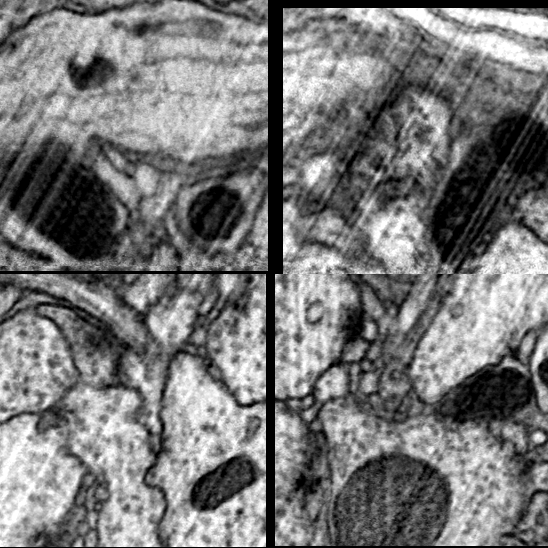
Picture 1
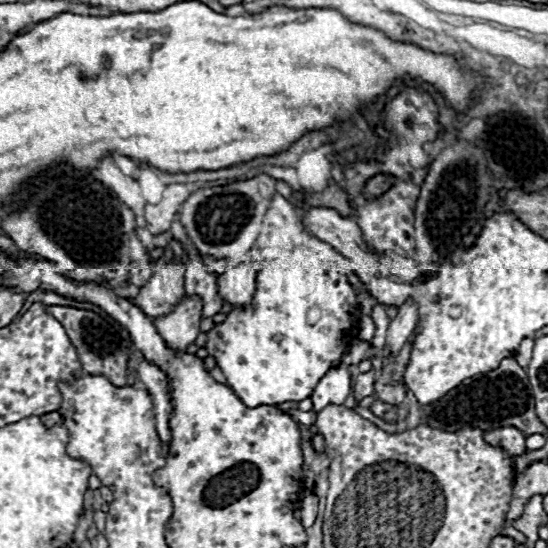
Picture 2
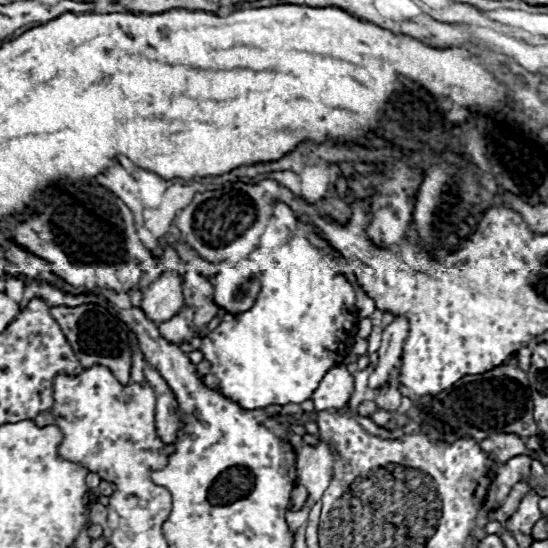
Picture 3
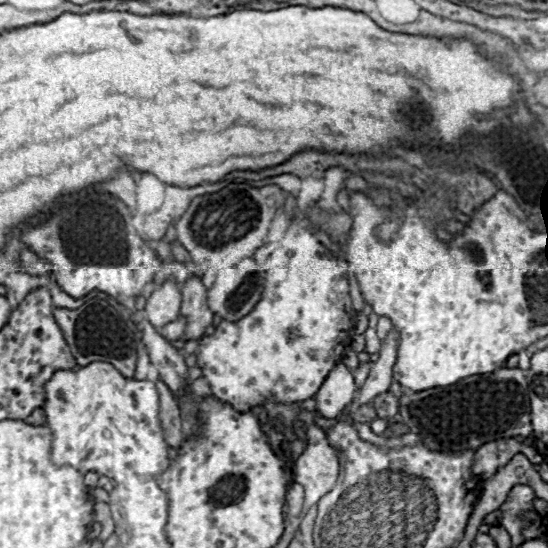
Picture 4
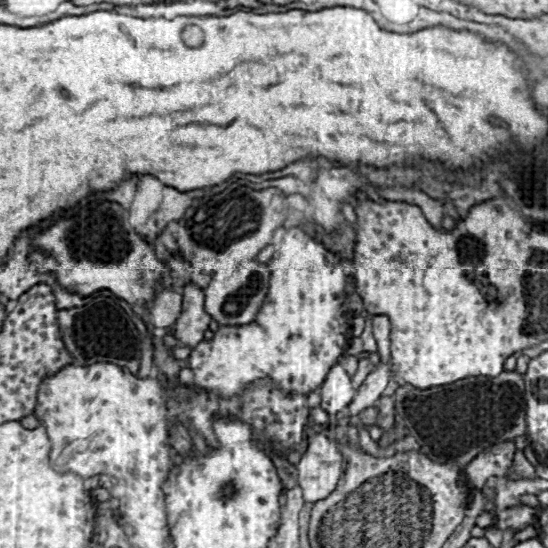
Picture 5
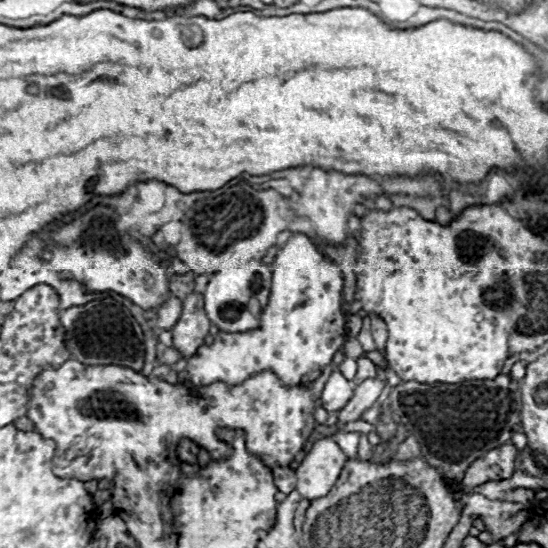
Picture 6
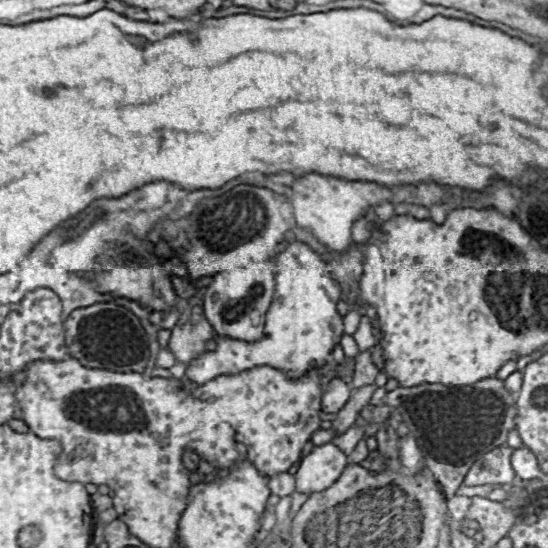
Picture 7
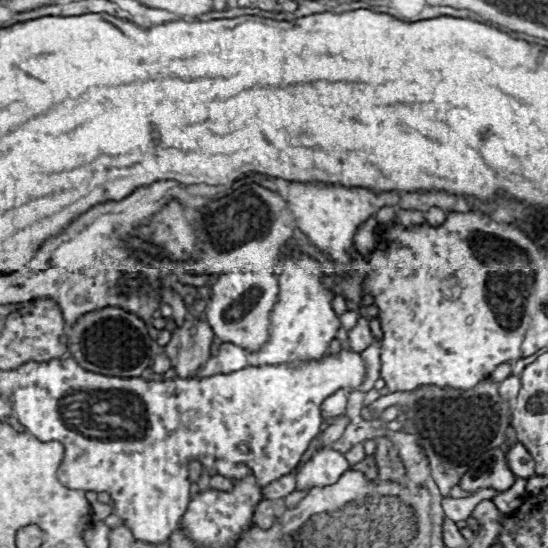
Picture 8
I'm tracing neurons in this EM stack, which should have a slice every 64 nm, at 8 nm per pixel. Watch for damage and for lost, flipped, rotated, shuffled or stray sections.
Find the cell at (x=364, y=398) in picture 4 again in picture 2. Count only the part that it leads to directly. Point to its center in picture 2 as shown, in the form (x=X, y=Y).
(x=401, y=328)

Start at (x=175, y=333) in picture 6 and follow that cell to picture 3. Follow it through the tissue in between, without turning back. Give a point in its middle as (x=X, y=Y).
(x=199, y=292)

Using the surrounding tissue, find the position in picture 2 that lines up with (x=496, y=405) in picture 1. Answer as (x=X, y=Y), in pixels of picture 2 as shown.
(x=495, y=407)

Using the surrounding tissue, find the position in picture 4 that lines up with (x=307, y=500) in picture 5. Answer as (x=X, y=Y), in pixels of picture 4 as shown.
(x=307, y=500)

